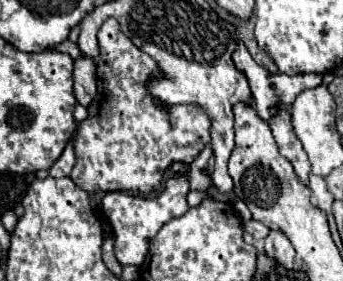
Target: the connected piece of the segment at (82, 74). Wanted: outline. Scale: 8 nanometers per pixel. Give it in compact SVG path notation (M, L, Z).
M86 56L74 62L74 96L84 108L96 96L96 64Z

